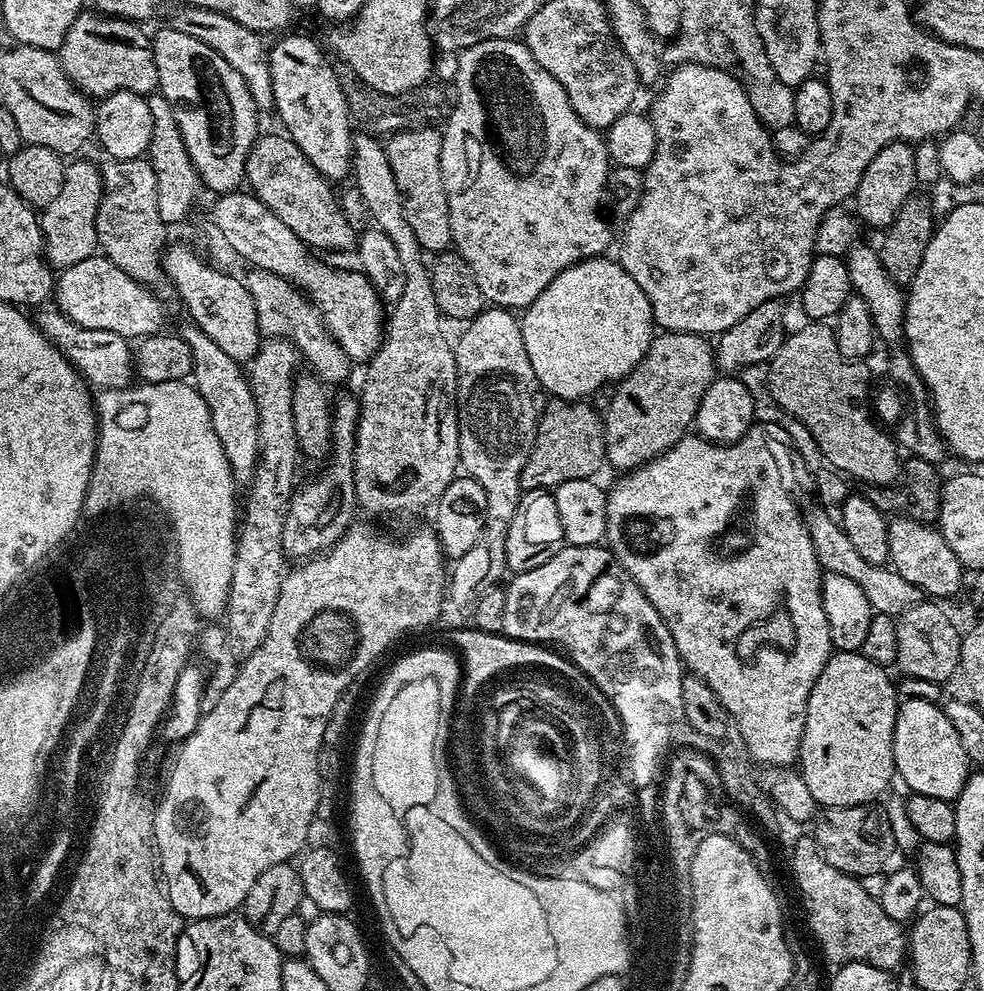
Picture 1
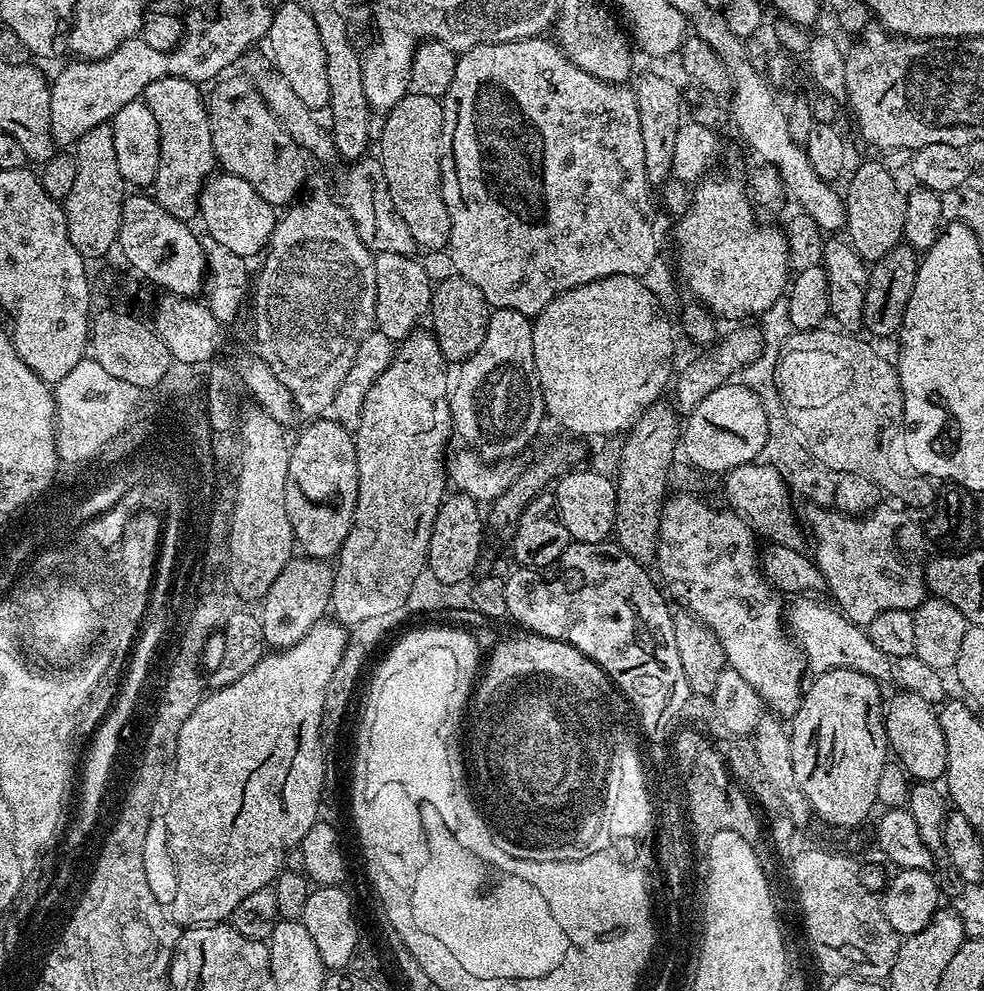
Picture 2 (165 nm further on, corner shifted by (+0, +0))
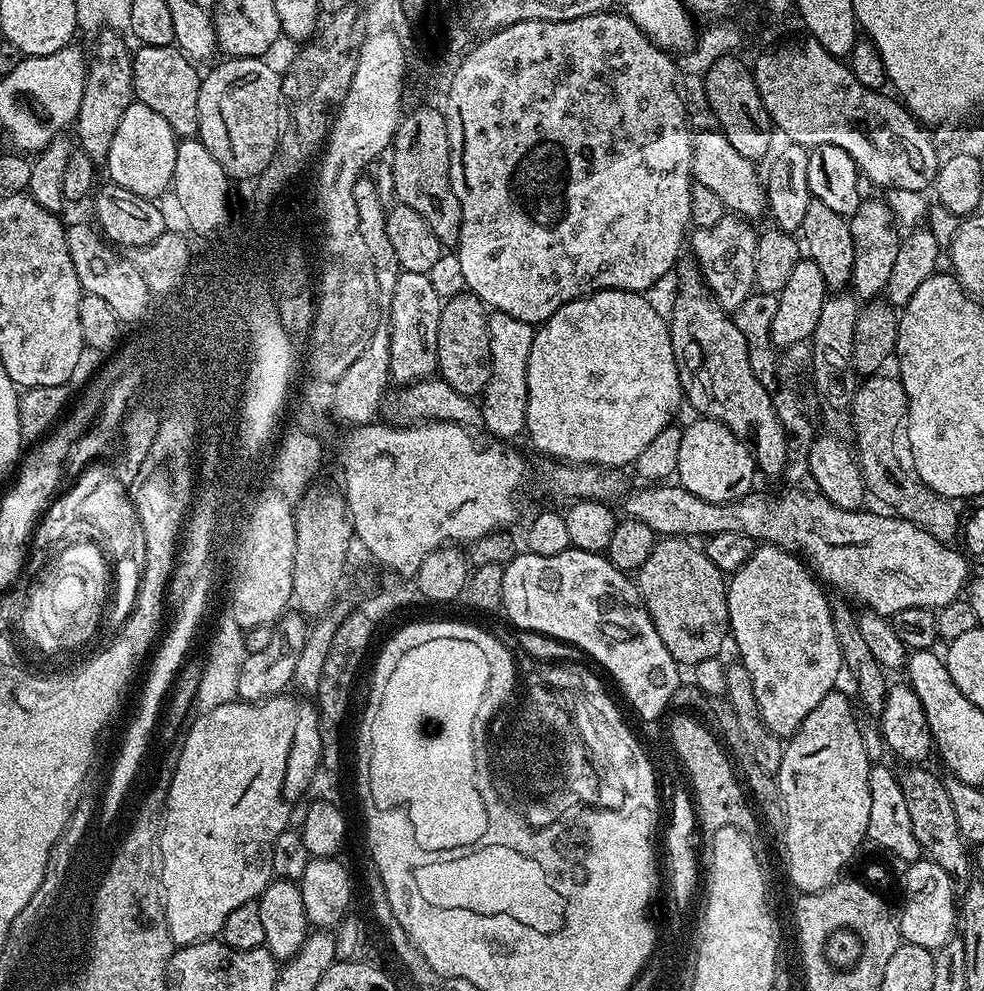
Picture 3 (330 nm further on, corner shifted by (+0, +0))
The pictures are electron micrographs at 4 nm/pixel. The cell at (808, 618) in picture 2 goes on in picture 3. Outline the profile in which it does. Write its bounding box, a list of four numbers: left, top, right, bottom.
[727,544,844,736]

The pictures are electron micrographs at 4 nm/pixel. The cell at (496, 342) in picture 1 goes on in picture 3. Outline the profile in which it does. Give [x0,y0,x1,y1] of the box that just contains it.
[480,311,533,441]

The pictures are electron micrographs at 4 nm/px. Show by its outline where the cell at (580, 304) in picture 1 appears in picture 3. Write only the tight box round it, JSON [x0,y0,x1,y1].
[526,290,682,470]

